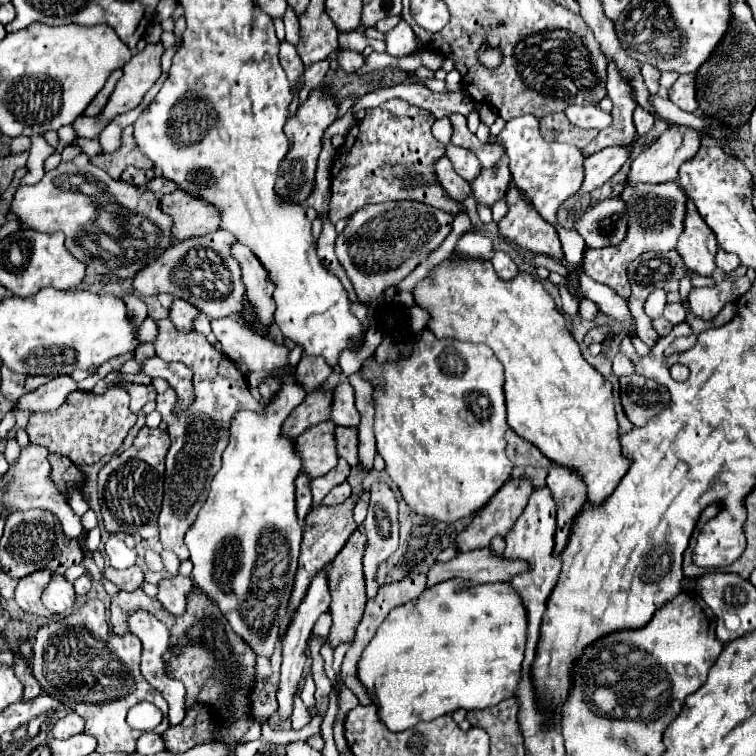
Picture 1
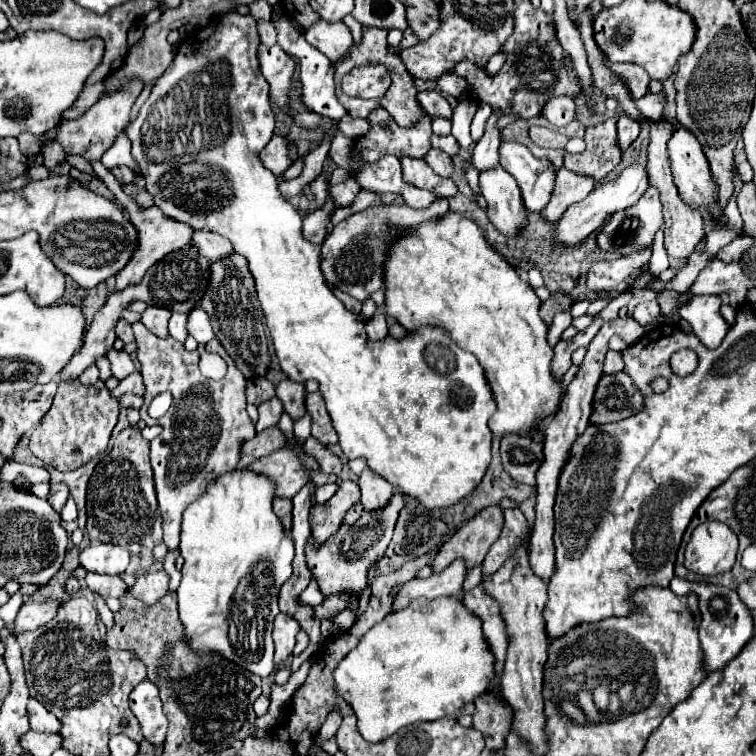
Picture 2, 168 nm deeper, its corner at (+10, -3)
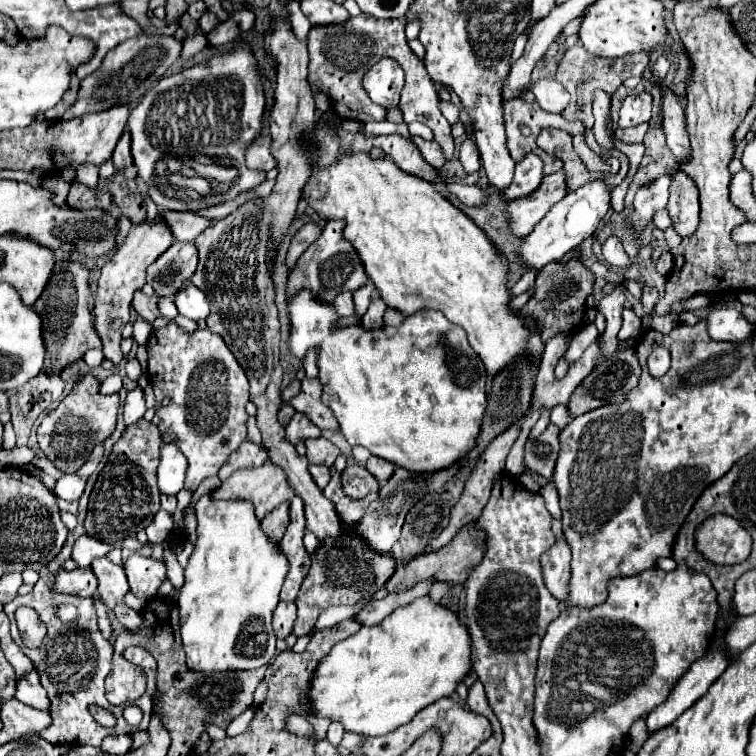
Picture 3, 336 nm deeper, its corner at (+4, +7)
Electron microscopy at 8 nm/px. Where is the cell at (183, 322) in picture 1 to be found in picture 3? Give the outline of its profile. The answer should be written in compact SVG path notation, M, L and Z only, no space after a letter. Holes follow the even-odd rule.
M136 291L132 305L134 305L134 309L138 311L138 315L140 315L142 319L146 319L148 323L154 323L154 321L160 317L160 311L158 311L158 295L146 297L144 293Z

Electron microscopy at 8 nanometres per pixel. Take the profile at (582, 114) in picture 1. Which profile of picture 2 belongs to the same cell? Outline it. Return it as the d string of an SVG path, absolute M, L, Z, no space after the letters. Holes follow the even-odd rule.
M560 95L546 101L546 105L542 107L542 117L546 117L556 127L566 127L576 119L576 111L578 105L574 103L574 99L566 99L566 95Z

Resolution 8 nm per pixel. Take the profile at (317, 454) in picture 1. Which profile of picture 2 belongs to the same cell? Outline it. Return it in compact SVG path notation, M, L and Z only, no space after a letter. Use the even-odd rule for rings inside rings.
M282 447L272 455L246 465L246 469L270 477L276 487L274 497L292 499L308 483L310 475L304 465L308 465L312 471L318 471L318 463L312 457L304 453L296 455L290 447Z

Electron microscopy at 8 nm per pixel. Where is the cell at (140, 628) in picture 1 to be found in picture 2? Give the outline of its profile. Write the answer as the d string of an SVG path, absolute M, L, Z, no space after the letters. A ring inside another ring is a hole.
M148 679L142 681L130 695L130 709L136 715L142 735L152 745L162 745L166 739L166 715L162 711L162 701L158 695L158 687Z

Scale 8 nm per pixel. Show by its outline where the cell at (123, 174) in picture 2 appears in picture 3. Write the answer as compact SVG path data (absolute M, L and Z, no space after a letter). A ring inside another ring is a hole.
M128 129L124 131L124 137L120 137L120 141L118 141L118 145L114 149L114 155L112 155L112 161L114 161L114 167L118 171L134 167L132 153L130 153L130 133L128 133Z

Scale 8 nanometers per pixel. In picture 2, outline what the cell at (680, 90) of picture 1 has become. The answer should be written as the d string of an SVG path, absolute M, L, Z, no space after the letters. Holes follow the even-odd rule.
M646 93L644 97L636 99L636 107L640 113L640 123L646 121L658 121L662 117L664 109L664 95L662 93Z

